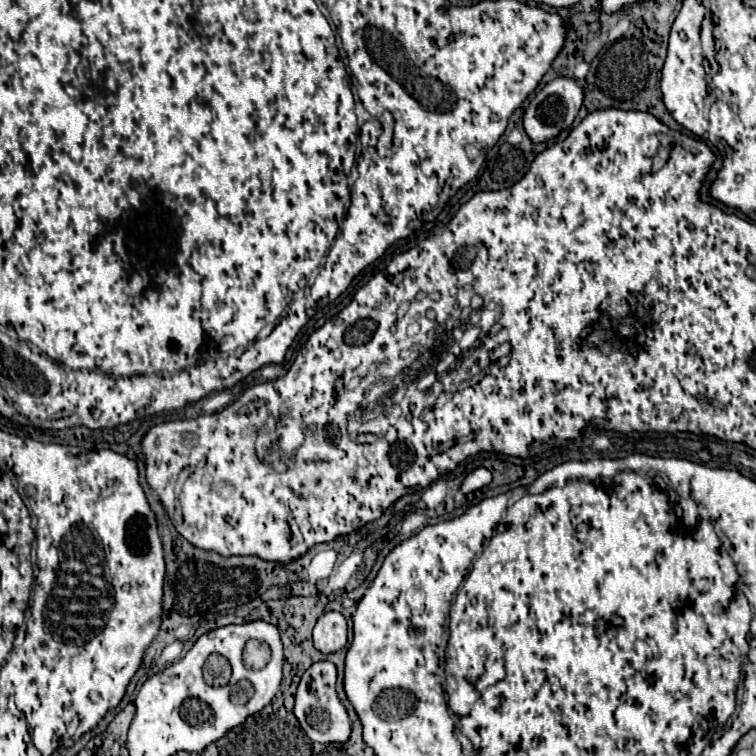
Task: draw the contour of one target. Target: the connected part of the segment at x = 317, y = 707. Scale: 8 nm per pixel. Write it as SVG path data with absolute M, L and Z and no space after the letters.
M328 660L314 662L304 674L298 684L296 696L294 696L294 714L298 714L298 722L302 730L308 734L314 742L346 742L350 736L350 720L346 714L346 708L338 700L336 694L336 666Z

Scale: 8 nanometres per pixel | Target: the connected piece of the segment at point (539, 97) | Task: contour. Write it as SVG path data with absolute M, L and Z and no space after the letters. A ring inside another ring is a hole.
M556 78L552 82L548 82L528 104L524 116L522 116L522 124L524 130L528 134L528 138L538 144L538 142L548 142L552 138L556 138L562 130L568 130L582 106L582 98L584 92L582 88L576 84L576 80L572 78Z

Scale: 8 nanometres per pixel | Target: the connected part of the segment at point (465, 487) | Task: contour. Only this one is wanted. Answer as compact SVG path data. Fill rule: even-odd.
M480 466L480 468L472 470L472 472L470 472L470 474L468 474L468 476L462 480L462 484L460 484L460 490L462 490L464 494L468 494L468 492L480 490L482 486L490 484L490 480L492 480L492 472L490 472L488 468Z

